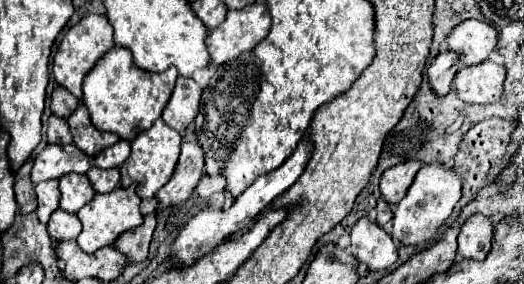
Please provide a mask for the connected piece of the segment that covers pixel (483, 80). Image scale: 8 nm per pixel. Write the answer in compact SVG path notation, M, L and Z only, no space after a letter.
M492 60L462 68L454 78L454 88L464 102L488 104L498 102L504 90L506 68Z

